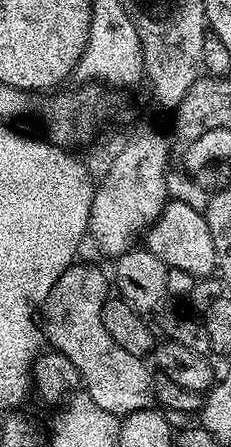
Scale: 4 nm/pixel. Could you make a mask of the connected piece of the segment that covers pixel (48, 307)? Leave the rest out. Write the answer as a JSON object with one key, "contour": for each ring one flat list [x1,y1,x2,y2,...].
{"contour":[[83,260,77,261,75,264,68,266,66,272,62,272,62,276,58,276,58,280,54,284,54,288,50,288,50,292,40,303,38,307,38,321,42,331,42,338,45,343,48,342,53,351,66,358,73,365,77,372,79,381,84,381,83,393,94,404,98,404,98,408,102,408,106,412,117,416,125,416,130,413,138,412,140,409,153,408,156,402,156,387,154,385,154,374,150,369,148,371,147,361,138,356,130,356,130,352,126,352,126,348,122,348,115,340,114,336,110,336,110,332,106,332,106,324,104,323,104,304,110,297,110,278,103,274,96,266,87,266]]}

